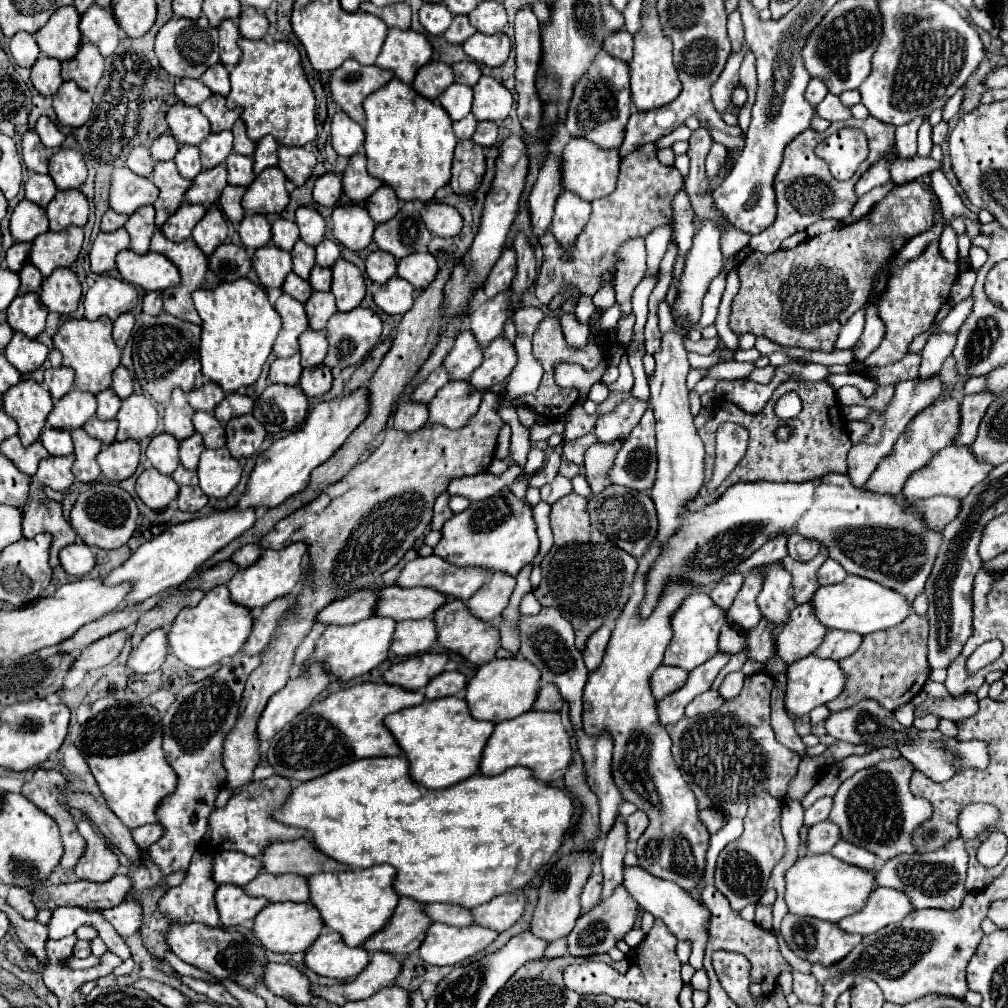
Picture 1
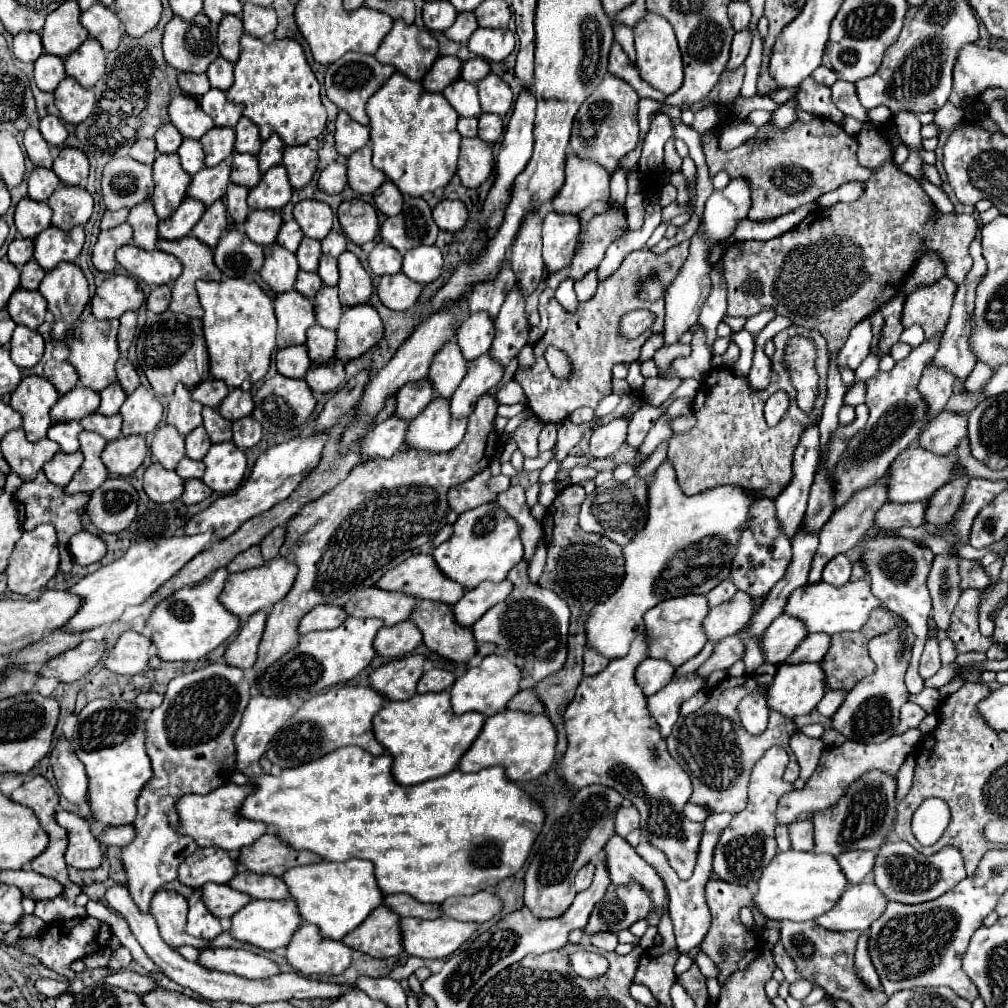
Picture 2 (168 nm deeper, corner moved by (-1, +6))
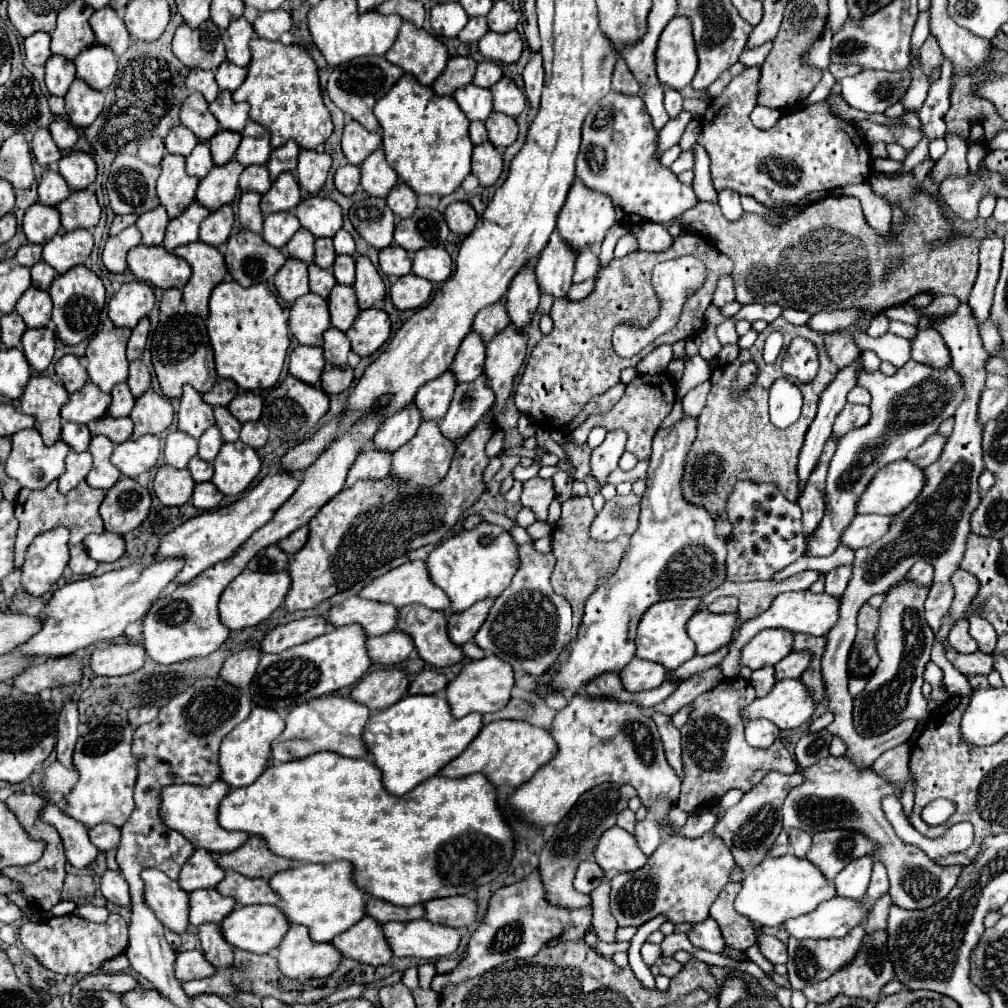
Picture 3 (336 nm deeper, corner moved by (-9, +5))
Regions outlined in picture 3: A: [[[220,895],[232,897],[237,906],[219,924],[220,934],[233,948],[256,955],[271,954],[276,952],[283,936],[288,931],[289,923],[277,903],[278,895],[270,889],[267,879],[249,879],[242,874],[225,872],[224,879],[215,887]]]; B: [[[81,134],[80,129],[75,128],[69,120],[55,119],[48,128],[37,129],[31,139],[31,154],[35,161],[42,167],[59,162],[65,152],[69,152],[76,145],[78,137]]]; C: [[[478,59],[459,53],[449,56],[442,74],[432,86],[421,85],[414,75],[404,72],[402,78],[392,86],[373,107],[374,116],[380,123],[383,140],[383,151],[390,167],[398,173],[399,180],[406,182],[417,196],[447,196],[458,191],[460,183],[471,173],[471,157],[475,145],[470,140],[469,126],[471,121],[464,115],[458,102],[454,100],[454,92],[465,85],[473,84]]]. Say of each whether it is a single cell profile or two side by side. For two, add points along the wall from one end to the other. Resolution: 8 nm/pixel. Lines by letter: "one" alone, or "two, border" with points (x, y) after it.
A: two, border (276, 904), (255, 903), (237, 906)
B: two, border (48, 128), (53, 142), (63, 153)
C: two, border (432, 86), (431, 88), (438, 94), (452, 96)

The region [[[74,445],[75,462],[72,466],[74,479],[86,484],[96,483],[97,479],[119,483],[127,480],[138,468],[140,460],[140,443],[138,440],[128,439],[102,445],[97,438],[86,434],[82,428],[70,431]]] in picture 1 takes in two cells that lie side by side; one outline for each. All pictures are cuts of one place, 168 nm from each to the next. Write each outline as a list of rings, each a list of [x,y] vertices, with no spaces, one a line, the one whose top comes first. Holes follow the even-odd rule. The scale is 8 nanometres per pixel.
[[[82,428],[72,430],[70,433],[75,456],[72,466],[74,479],[86,484],[96,483],[95,481],[100,479],[100,466],[97,458],[102,442],[86,434]]]
[[[133,439],[102,445],[97,458],[100,480],[119,483],[132,476],[140,462],[139,445],[139,441]]]

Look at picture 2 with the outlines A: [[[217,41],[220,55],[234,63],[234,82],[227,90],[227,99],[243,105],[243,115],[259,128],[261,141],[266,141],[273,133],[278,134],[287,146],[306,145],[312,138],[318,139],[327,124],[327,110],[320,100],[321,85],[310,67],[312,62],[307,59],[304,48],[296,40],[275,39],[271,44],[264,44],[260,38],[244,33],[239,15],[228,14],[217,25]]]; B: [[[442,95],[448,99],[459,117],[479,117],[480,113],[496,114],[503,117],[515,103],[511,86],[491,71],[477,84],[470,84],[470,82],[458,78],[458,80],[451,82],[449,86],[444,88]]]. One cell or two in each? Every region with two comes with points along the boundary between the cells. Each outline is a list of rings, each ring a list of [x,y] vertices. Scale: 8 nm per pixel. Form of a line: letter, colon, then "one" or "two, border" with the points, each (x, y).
A: two, border (244, 33), (239, 38), (240, 51), (234, 63)
B: two, border (477, 84), (478, 101), (482, 112)

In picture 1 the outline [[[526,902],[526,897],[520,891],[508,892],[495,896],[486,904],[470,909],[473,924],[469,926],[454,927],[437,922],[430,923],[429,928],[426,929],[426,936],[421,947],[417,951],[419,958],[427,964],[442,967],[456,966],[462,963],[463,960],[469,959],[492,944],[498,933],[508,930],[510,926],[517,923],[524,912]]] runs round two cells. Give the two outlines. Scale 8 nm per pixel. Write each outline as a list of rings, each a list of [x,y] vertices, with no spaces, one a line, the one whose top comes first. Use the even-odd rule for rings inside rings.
[[[520,891],[495,896],[486,904],[470,909],[473,924],[497,933],[504,932],[521,918],[526,902],[526,897]]]
[[[432,922],[417,953],[422,962],[434,966],[456,966],[484,950],[496,940],[497,931],[471,924],[454,927]]]

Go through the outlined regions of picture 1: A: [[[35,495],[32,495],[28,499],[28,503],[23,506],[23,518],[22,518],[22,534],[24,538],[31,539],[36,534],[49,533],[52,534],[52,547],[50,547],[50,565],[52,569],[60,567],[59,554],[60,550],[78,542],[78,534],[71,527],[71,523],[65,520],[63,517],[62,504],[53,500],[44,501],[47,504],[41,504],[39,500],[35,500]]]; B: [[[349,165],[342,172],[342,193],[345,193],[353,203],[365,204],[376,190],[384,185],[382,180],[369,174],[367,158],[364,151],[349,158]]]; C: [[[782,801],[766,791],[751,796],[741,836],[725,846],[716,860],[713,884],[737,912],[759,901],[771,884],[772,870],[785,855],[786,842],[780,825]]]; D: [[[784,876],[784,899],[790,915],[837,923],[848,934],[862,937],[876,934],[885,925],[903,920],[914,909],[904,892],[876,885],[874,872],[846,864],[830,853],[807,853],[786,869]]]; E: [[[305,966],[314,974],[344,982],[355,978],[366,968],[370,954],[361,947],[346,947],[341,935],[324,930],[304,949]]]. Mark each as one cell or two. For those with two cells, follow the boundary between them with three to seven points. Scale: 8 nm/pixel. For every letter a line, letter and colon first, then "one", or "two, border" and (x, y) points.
A: one
B: one
C: one
D: two, border (876, 885), (856, 911), (839, 919), (837, 922)
E: one

